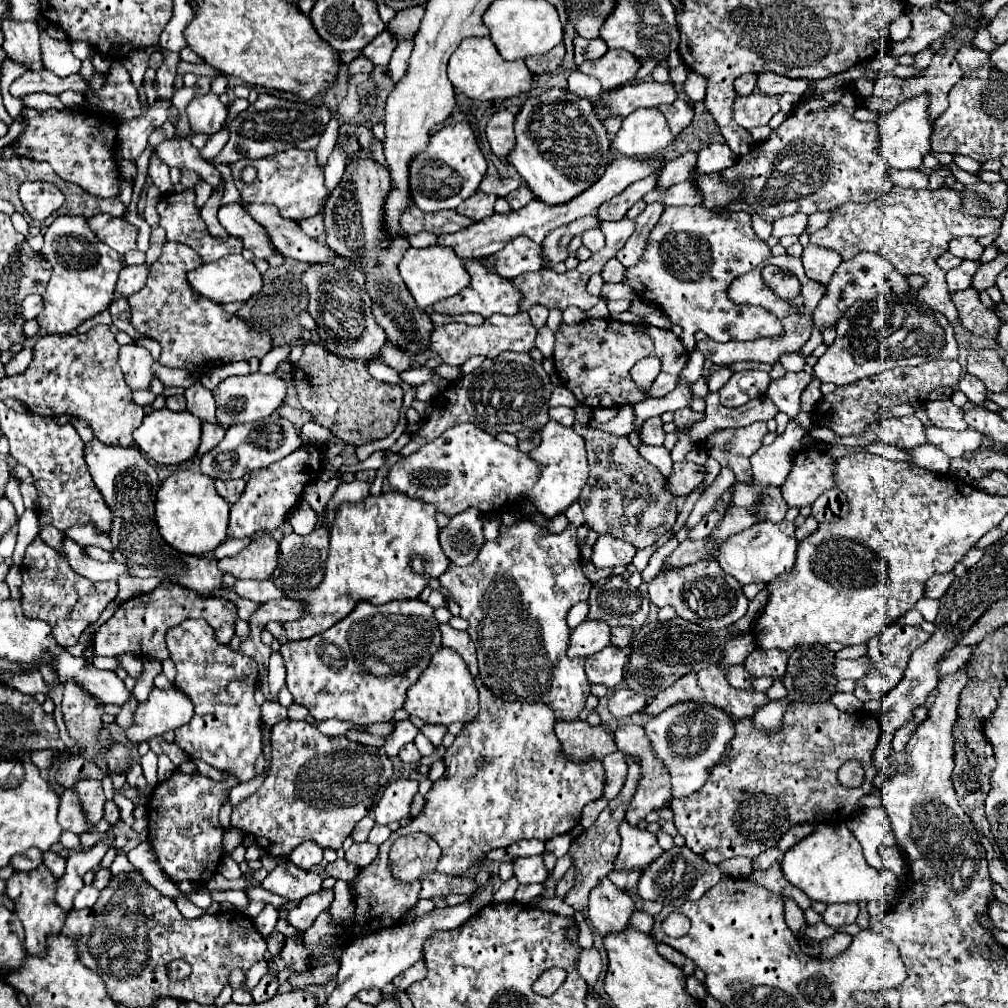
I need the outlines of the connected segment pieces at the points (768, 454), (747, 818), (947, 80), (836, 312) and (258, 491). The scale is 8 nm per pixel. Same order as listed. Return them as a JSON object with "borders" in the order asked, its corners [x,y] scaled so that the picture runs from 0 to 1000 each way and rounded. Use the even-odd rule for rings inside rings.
{"borders":[[[[784,416],[780,428],[770,434],[766,441],[756,441],[744,453],[744,459],[749,466],[750,479],[754,481],[776,481],[786,463],[788,451],[796,445],[796,436],[802,428],[790,418]]],[[[788,695],[778,707],[774,723],[766,729],[752,725],[746,713],[734,713],[730,717],[730,731],[724,735],[716,755],[706,763],[702,777],[679,793],[665,795],[669,805],[669,816],[673,826],[681,832],[681,838],[704,856],[714,856],[726,850],[748,852],[756,844],[770,840],[774,830],[792,816],[833,816],[843,813],[851,801],[853,791],[865,783],[869,763],[867,763],[867,743],[871,731],[875,729],[875,719],[871,719],[871,709],[863,705],[835,707],[825,695],[817,697],[794,697]],[[851,753],[859,763],[859,779],[851,783],[839,783],[831,777],[831,763],[837,755]]],[[[950,29],[937,43],[937,49],[927,55],[925,63],[915,70],[915,74],[901,76],[899,84],[895,86],[895,98],[903,98],[913,92],[921,92],[921,96],[923,96],[921,114],[923,114],[925,124],[938,110],[940,92],[942,92],[944,84],[954,78],[954,70],[946,59],[946,53],[954,47],[954,39],[958,39],[958,37],[966,37],[966,31]]],[[[851,251],[847,253],[843,259],[835,259],[833,265],[827,269],[827,275],[823,277],[821,289],[815,295],[812,307],[808,309],[808,322],[812,328],[817,328],[821,324],[829,324],[831,314],[835,314],[835,311],[851,297],[855,299],[863,299],[875,291],[903,291],[903,283],[901,277],[895,275],[895,271],[891,271],[883,259],[879,259],[873,251]]],[[[302,441],[280,457],[274,457],[260,465],[252,465],[252,469],[248,469],[248,475],[244,479],[244,487],[228,505],[226,535],[240,535],[260,527],[272,527],[274,523],[280,523],[282,513],[298,497],[298,491],[304,479],[315,473],[317,459],[319,459],[319,447],[312,441]]]]}

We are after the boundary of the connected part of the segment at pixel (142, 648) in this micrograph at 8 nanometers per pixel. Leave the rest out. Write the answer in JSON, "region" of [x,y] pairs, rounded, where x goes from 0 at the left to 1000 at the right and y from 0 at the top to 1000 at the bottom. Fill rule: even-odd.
{"region":[[[165,576],[149,588],[141,588],[141,590],[131,592],[125,598],[119,598],[113,612],[109,612],[93,628],[93,646],[95,650],[103,650],[103,652],[131,648],[135,652],[151,652],[151,654],[161,656],[169,650],[165,641],[165,626],[179,619],[183,614],[202,614],[214,626],[216,636],[220,640],[226,640],[232,630],[234,612],[236,612],[234,602],[226,594],[196,592],[192,586]]]}

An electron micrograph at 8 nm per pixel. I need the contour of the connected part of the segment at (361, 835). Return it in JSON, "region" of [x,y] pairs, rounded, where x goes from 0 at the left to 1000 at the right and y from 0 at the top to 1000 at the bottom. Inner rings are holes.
{"region":[[[367,811],[357,813],[357,814],[353,816],[351,824],[349,824],[349,832],[351,832],[351,834],[363,834],[363,830],[365,830],[365,826],[367,826],[369,820],[371,820],[371,813],[367,813]]]}

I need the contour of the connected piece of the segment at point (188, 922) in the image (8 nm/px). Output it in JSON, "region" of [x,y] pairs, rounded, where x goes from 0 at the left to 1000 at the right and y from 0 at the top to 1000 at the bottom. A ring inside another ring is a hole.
{"region":[[[137,866],[111,868],[105,882],[99,884],[95,898],[81,904],[71,902],[60,926],[75,934],[79,953],[101,969],[107,987],[115,995],[123,995],[127,999],[149,999],[157,989],[173,989],[179,993],[194,993],[198,997],[212,997],[218,983],[226,977],[228,961],[246,963],[254,953],[266,949],[264,934],[254,924],[250,912],[244,906],[218,904],[212,908],[202,906],[196,912],[185,912],[177,904],[173,894],[161,890],[161,886],[157,886]],[[173,951],[185,951],[185,955],[188,955],[190,963],[181,973],[167,973],[167,955]]]}

